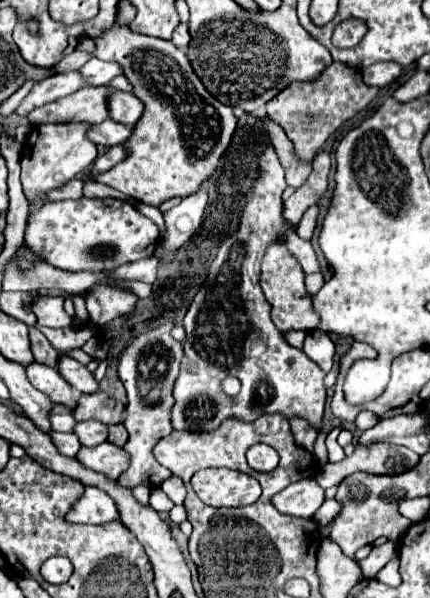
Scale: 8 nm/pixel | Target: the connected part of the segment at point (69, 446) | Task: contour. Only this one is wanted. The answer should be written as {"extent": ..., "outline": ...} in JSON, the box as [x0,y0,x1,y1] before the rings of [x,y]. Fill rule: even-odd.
{"extent":[49,431,81,457],"outline":[[[49,431],[49,437],[53,441],[53,445],[57,447],[57,451],[65,457],[75,457],[75,453],[79,451],[81,443],[77,439],[75,433],[57,433],[57,431]]]}

